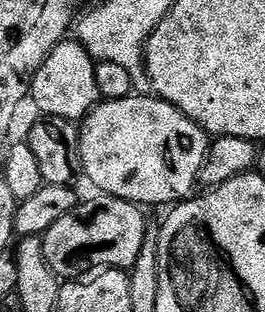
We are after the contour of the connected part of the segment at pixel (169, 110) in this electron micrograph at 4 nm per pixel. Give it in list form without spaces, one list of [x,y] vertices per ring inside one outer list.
[[[136,93],[126,99],[106,99],[98,103],[80,124],[79,134],[84,178],[89,178],[98,187],[98,192],[146,208],[161,207],[164,203],[176,205],[198,190],[201,170],[205,158],[209,156],[211,142],[207,132],[186,117],[179,108],[171,106],[165,99]]]

